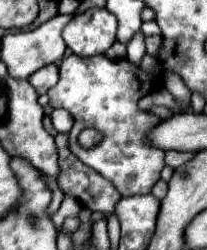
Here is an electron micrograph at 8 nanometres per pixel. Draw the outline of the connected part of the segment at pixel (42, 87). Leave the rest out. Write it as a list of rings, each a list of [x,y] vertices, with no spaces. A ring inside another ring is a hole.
[[[58,65],[42,67],[40,71],[32,73],[32,75],[28,77],[28,81],[30,81],[30,85],[32,85],[40,95],[44,95],[44,93],[46,93],[52,85],[56,85],[56,81],[58,81]]]

